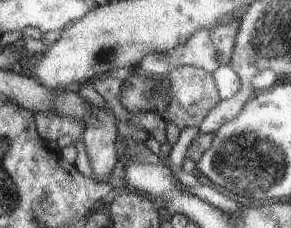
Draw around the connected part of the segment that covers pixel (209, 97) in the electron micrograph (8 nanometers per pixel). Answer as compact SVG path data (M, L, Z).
M178 66L165 73L164 77L170 81L171 102L162 117L164 121L176 124L181 130L194 126L199 127L206 116L224 101L219 92L215 74L210 73L209 70L198 66Z

